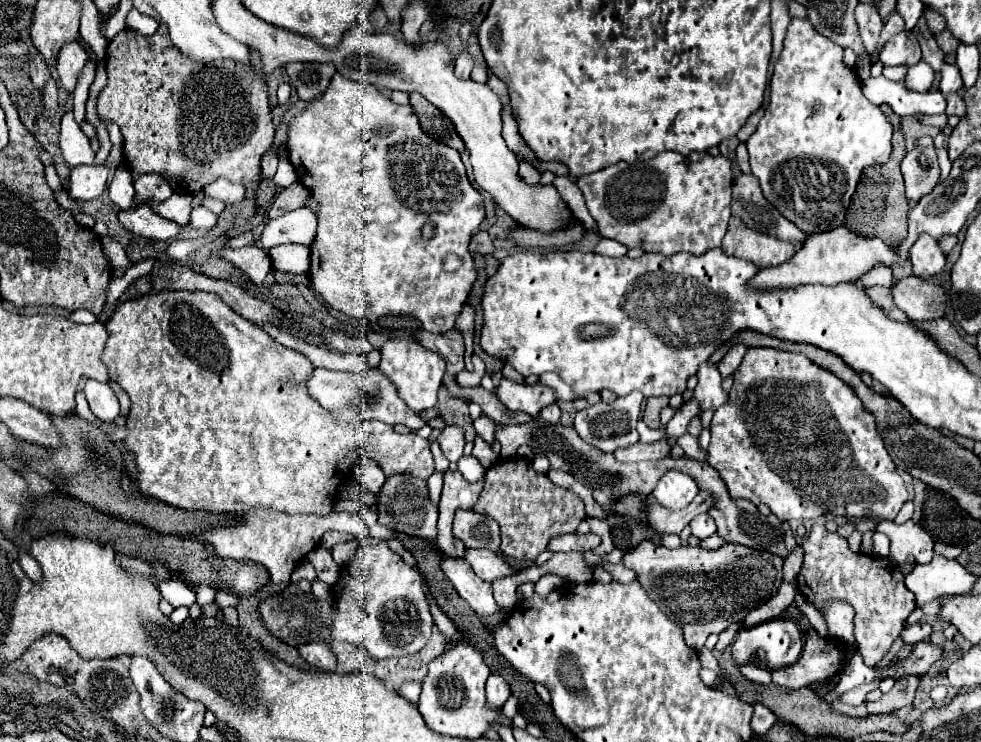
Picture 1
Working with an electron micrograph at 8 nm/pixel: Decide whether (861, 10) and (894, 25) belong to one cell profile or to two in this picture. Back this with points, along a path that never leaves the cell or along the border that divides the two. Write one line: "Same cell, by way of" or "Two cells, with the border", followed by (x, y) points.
Two cells, with the border (873, 55), (876, 52), (876, 49), (879, 47), (880, 35), (883, 31), (885, 20)

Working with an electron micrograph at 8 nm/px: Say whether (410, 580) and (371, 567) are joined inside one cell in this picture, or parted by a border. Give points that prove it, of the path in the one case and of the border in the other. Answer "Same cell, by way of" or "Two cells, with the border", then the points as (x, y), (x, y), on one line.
Same cell, by way of (391, 575)

